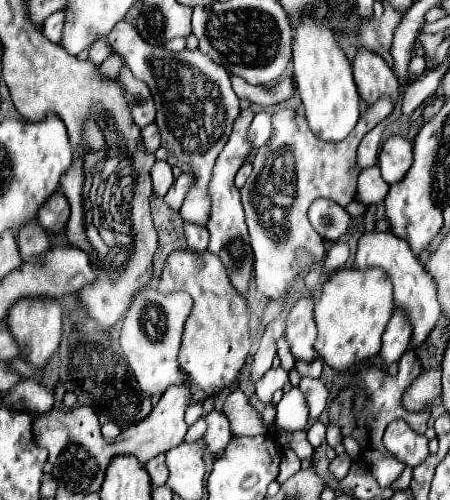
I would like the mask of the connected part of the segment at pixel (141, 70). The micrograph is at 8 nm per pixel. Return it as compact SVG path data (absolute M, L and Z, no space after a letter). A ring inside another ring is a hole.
M127 21L117 23L117 27L105 39L111 47L111 53L117 53L137 79L149 83L157 105L155 123L161 131L161 143L169 153L169 163L179 165L183 173L193 177L193 185L179 213L185 221L205 225L211 207L207 189L211 169L233 131L235 119L241 113L239 97L231 87L231 75L225 67L217 65L199 49L183 49L181 53L171 53L165 51L165 47L143 41L137 29Z

